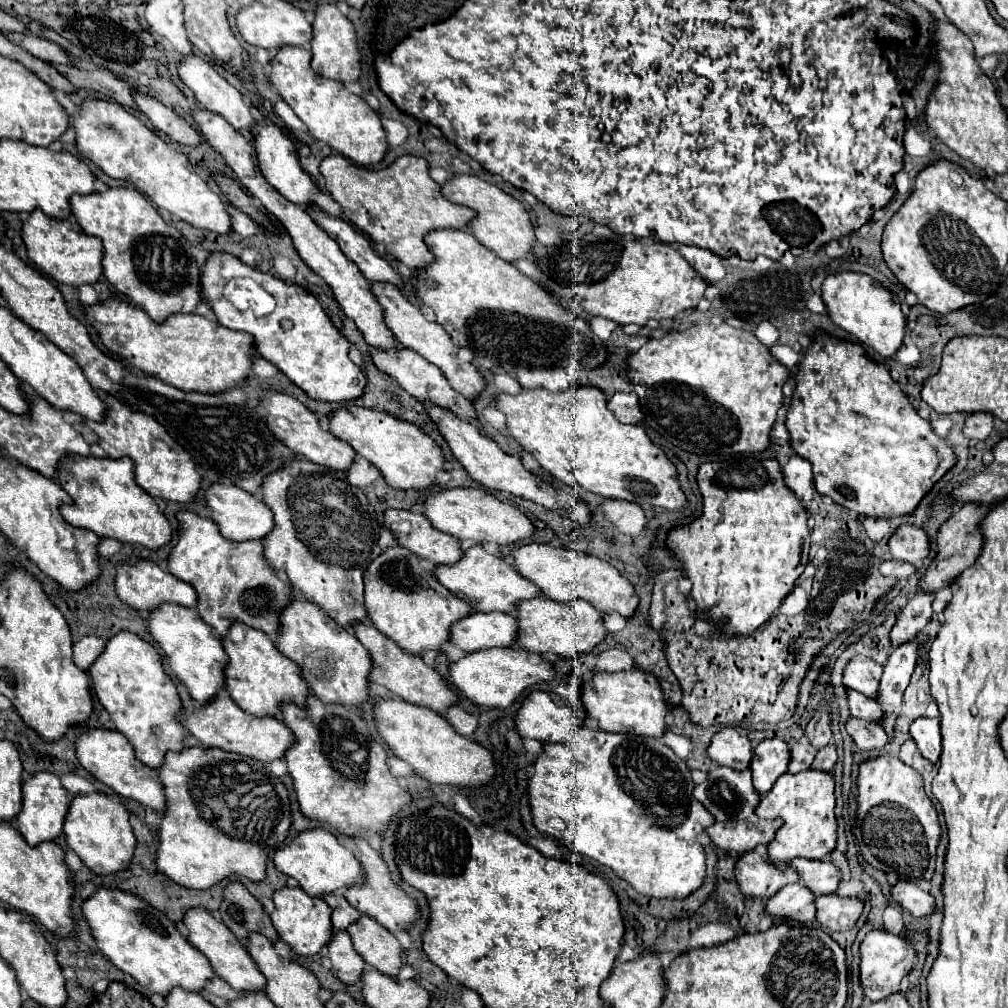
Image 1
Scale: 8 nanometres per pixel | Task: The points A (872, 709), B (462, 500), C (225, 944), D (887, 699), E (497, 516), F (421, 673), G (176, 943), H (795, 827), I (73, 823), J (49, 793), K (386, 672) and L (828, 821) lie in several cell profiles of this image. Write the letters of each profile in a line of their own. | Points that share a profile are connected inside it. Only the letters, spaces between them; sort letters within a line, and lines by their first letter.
A
B E
C
D
F K
G
H L
I
J

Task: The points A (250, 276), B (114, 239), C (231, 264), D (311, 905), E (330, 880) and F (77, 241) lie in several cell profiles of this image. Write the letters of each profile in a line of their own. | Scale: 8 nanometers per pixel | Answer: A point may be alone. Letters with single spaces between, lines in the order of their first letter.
A C
B
D
E
F

